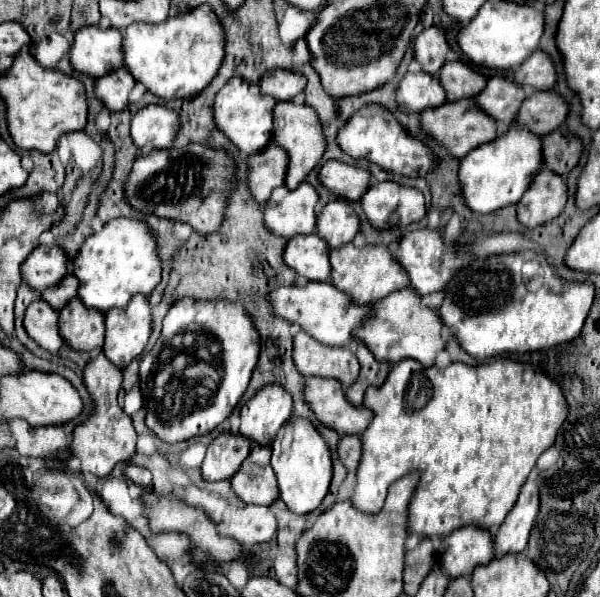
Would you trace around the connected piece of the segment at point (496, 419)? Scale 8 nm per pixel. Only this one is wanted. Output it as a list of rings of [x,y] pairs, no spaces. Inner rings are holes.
[[[497,357],[489,363],[475,365],[475,367],[465,365],[465,363],[451,363],[443,371],[439,371],[435,365],[433,367],[423,367],[423,365],[419,365],[419,361],[411,361],[411,359],[399,361],[391,367],[391,371],[389,371],[389,375],[387,375],[387,379],[381,387],[369,387],[367,389],[363,405],[369,407],[375,413],[375,417],[373,417],[371,425],[365,429],[365,433],[361,435],[361,439],[363,439],[363,457],[361,457],[361,463],[359,463],[359,469],[357,469],[357,487],[351,495],[351,501],[359,511],[377,513],[383,507],[387,487],[391,483],[395,483],[399,477],[407,475],[411,469],[417,469],[421,473],[421,481],[419,481],[419,487],[417,487],[417,491],[411,499],[411,505],[409,505],[409,511],[411,511],[409,513],[409,531],[411,533],[423,533],[425,537],[433,537],[433,535],[445,537],[453,529],[463,527],[463,525],[483,525],[487,529],[497,529],[501,525],[501,521],[507,517],[507,513],[511,511],[511,505],[515,505],[515,501],[519,499],[521,487],[527,481],[531,469],[535,467],[539,455],[549,445],[555,443],[557,431],[561,429],[563,421],[567,419],[567,409],[569,409],[569,403],[567,403],[567,399],[561,391],[559,381],[555,377],[551,377],[545,367],[525,363],[525,361],[515,361],[515,359],[509,359],[509,357]]]

